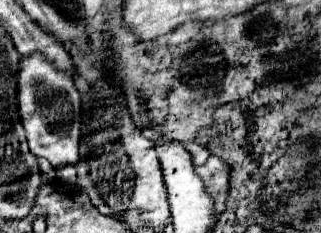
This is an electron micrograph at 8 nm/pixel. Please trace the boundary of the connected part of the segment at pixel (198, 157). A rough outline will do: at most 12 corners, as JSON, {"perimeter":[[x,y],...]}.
{"perimeter":[[185,142],[193,154],[195,166],[203,166],[209,158],[209,150],[195,142]]}

